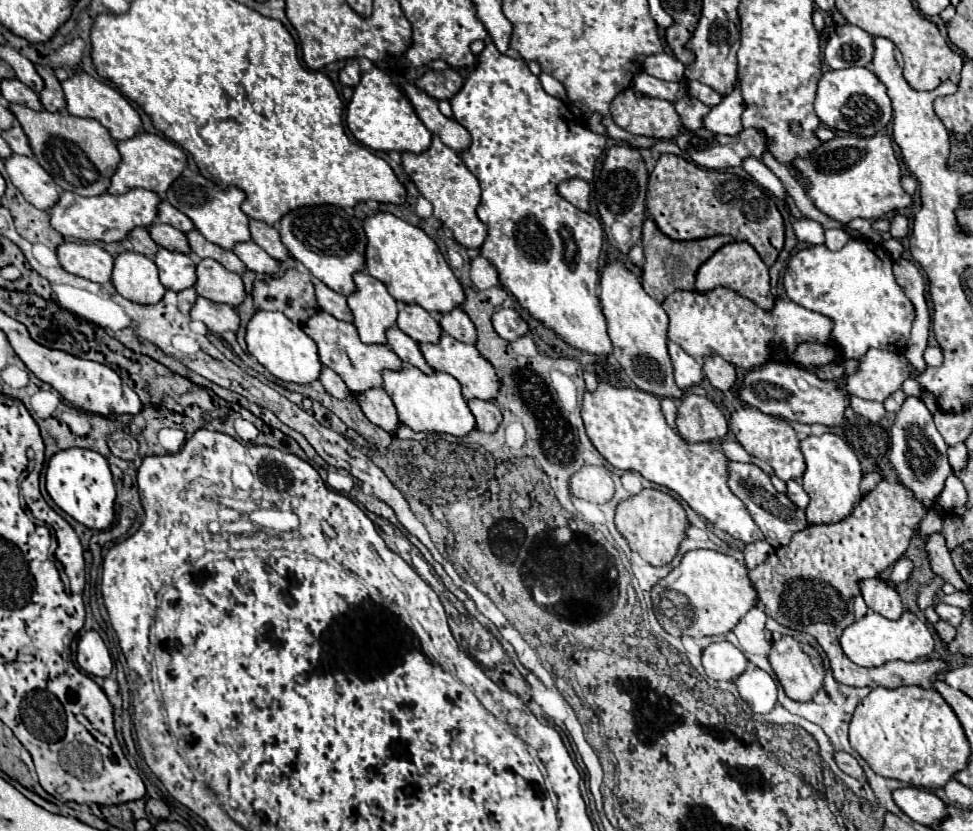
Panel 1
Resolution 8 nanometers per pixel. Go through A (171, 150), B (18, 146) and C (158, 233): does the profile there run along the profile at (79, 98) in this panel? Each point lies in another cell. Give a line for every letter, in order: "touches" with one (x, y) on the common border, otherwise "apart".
A: touches (130, 138)
B: apart
C: apart

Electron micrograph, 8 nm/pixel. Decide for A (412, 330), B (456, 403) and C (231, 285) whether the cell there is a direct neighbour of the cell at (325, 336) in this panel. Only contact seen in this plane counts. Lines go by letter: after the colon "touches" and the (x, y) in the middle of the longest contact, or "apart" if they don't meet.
A: apart
B: touches (390, 369)
C: apart

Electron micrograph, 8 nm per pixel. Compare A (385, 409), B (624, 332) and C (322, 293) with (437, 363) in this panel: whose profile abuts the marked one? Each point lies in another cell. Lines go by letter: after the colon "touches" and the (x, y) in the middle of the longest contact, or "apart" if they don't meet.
A: apart
B: apart
C: apart

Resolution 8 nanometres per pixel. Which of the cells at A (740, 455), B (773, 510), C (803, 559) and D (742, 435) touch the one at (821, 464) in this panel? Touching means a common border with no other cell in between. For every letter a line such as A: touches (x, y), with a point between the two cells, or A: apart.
A: apart
B: touches (805, 516)
C: touches (841, 519)
D: touches (803, 458)

